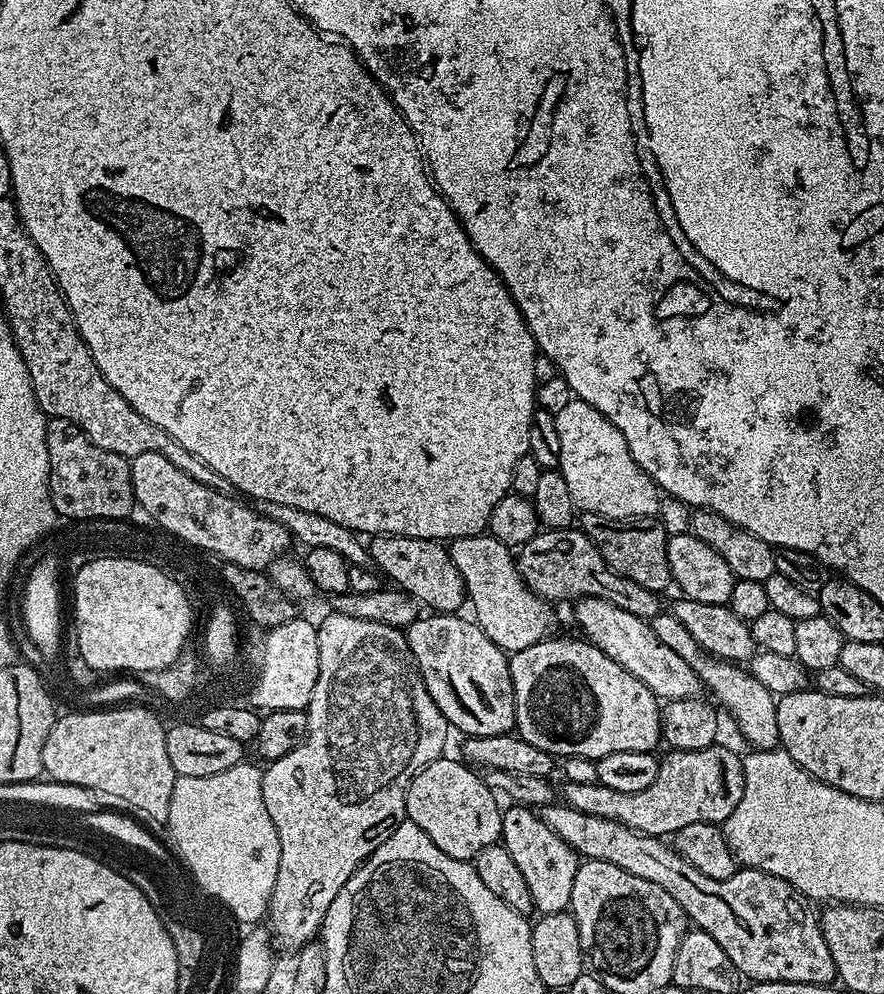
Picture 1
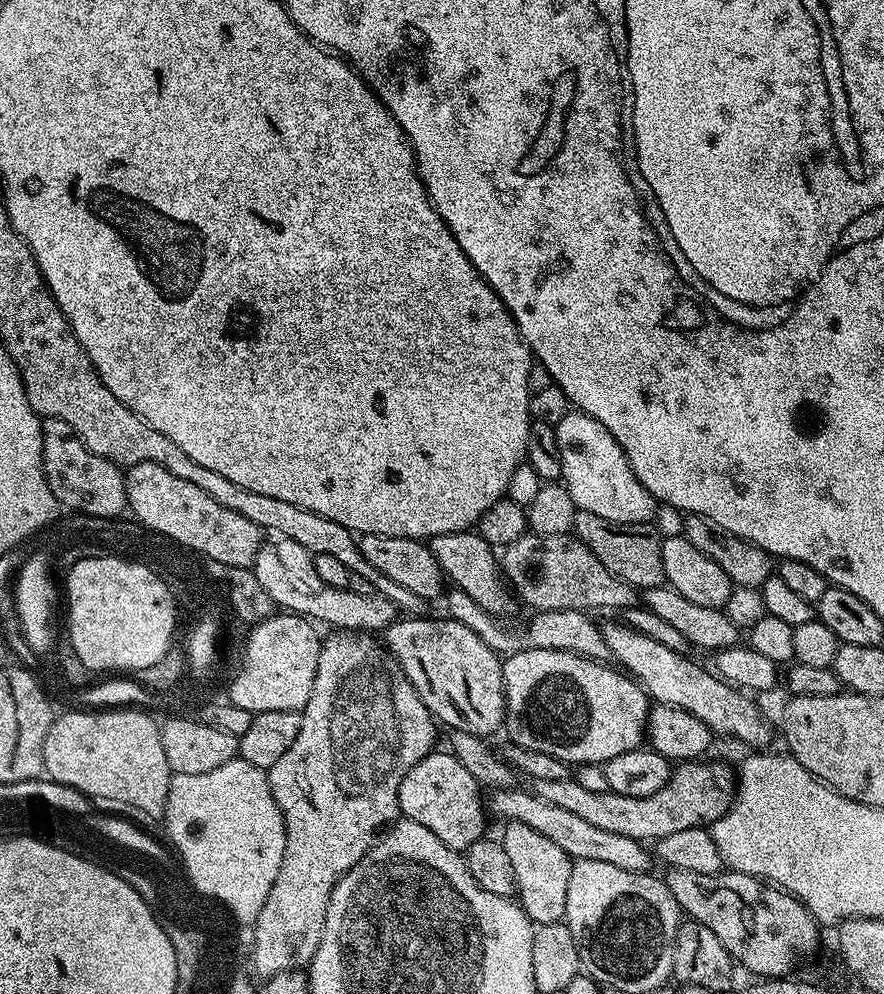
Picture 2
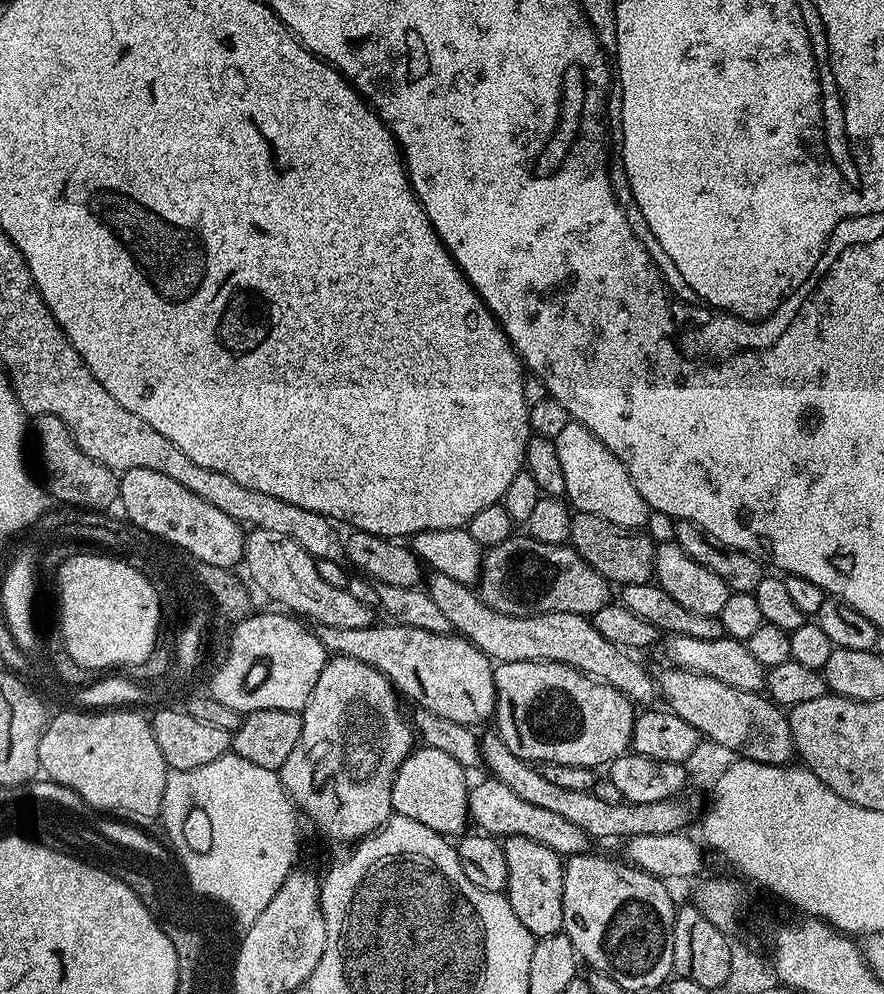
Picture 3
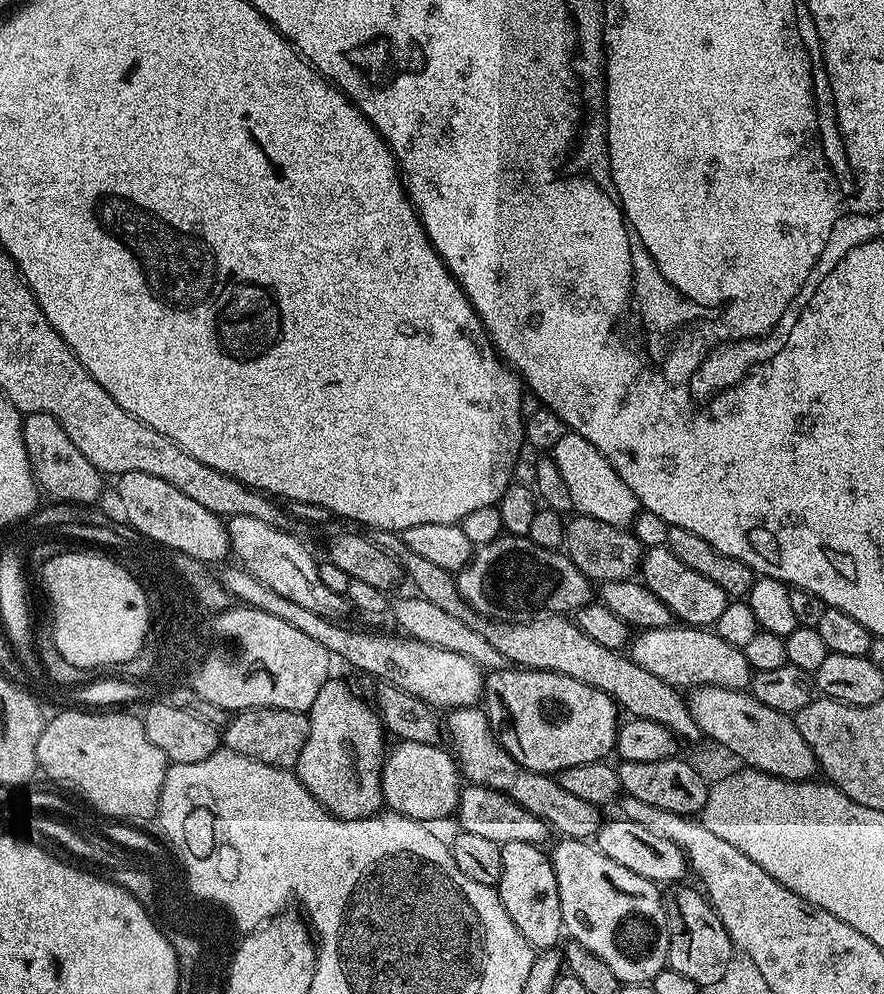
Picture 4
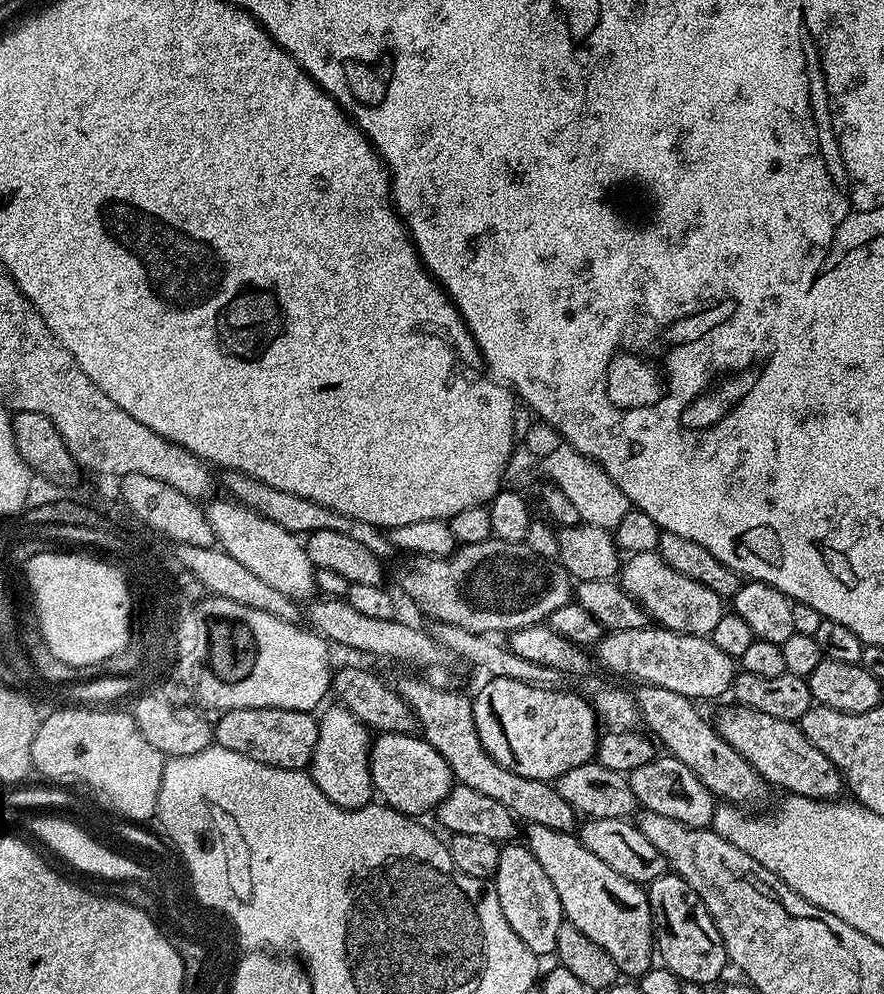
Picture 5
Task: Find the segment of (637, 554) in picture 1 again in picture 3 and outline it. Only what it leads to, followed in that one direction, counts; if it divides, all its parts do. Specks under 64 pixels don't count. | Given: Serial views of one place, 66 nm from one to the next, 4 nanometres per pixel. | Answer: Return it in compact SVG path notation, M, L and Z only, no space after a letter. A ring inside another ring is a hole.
M573 511L570 526L570 546L587 564L594 566L613 585L634 582L649 583L656 570L656 544L647 531L623 528L598 514Z

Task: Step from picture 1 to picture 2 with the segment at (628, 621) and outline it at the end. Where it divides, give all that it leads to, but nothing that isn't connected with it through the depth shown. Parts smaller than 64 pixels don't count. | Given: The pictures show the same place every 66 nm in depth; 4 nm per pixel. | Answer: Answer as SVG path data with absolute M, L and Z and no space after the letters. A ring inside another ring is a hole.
M623 622L604 624L602 631L609 655L622 664L620 666L627 672L627 675L631 676L655 703L678 706L682 710L694 714L694 718L702 718L702 722L706 722L706 726L713 734L720 735L721 732L724 736L733 736L734 739L749 744L749 749L764 750L771 745L768 743L772 740L772 728L768 725L763 710L752 701L755 699L751 695L745 694L735 686L730 686L728 681L720 679L715 671L708 669L707 672L702 665L687 660L684 652L675 652L670 650L670 646L661 646L659 642L654 642L654 638L646 638L646 634L634 630L629 624Z

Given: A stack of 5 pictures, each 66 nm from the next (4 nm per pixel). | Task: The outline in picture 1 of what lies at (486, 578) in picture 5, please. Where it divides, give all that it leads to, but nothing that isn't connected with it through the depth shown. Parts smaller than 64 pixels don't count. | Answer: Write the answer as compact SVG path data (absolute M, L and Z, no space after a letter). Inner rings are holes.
M579 527L541 530L518 549L515 558L528 589L546 601L575 602L584 596L606 598L614 606L622 606L622 610L630 610L630 614L638 614L638 618L649 622L662 610L661 593L646 590L646 586L638 586L638 582L608 567L594 542Z

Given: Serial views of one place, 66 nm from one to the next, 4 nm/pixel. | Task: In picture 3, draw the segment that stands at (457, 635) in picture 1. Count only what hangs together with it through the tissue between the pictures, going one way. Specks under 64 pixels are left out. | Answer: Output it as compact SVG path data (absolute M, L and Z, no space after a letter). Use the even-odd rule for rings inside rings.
M384 622L384 625L363 628L362 630L338 630L337 628L315 629L315 634L322 642L324 651L332 656L354 658L358 662L366 662L377 668L396 689L401 697L413 700L413 705L429 708L442 718L450 718L450 722L477 726L483 720L491 721L496 711L496 687L494 686L494 664L487 654L478 650L463 636L418 630L414 626L406 626L395 622Z

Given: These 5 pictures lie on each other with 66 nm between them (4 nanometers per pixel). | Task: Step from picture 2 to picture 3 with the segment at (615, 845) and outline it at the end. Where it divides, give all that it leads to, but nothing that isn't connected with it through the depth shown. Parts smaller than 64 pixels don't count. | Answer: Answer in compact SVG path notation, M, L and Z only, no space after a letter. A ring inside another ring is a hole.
M485 778L471 785L468 789L468 819L479 831L497 838L521 836L530 838L550 850L554 850L562 858L578 856L589 851L590 838L574 822L545 810L542 806L534 806L526 802L526 798L518 798L510 786L500 780Z

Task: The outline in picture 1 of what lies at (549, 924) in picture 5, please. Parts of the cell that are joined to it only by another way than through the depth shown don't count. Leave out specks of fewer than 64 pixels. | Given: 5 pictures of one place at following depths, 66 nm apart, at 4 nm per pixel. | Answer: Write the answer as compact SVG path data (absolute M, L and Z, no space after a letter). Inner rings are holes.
M517 803L508 807L503 809L500 840L504 848L510 850L510 858L514 858L519 872L526 877L533 909L546 916L569 911L574 894L574 874L578 874L582 857L562 838L558 838L558 834L554 834L550 826L546 826L539 811Z

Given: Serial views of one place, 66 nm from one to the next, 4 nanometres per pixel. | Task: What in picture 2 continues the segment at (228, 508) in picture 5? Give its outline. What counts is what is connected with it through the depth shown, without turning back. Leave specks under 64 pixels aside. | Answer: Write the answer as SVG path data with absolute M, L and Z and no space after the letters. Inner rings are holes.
M268 538L260 545L256 555L254 571L258 582L263 590L270 596L275 607L288 614L295 614L305 617L313 622L321 620L324 624L329 624L329 629L343 630L345 632L359 632L361 634L380 634L385 628L395 624L398 619L398 610L390 598L378 596L376 594L354 594L351 588L335 588L326 586L322 578L318 578L318 570L314 570L312 553L307 552L298 542L285 540L283 538Z

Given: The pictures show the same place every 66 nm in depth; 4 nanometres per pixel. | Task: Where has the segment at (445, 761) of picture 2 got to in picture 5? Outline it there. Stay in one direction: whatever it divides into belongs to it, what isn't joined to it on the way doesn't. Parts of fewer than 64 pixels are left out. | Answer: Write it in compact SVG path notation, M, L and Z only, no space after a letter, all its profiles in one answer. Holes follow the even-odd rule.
M397 732L377 735L370 744L372 765L372 786L379 799L397 812L413 818L423 817L423 812L431 813L440 807L446 794L454 787L450 766L419 735L403 736Z

